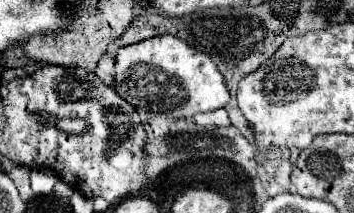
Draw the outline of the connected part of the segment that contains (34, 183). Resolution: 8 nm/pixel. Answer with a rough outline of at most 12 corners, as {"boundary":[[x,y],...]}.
{"boundary":[[31,169],[35,195],[51,195],[59,177],[51,169]]}

